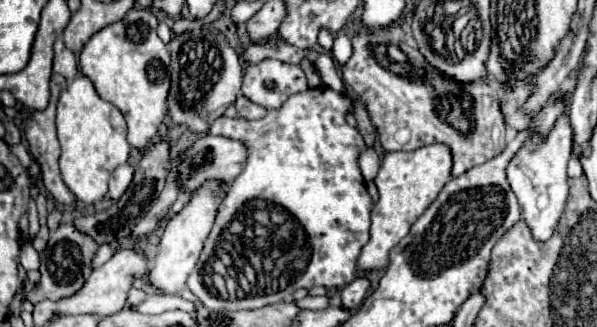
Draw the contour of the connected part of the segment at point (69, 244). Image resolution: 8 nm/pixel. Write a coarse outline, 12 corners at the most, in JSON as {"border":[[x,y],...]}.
{"border":[[61,224],[41,252],[31,300],[75,294],[99,244]]}

